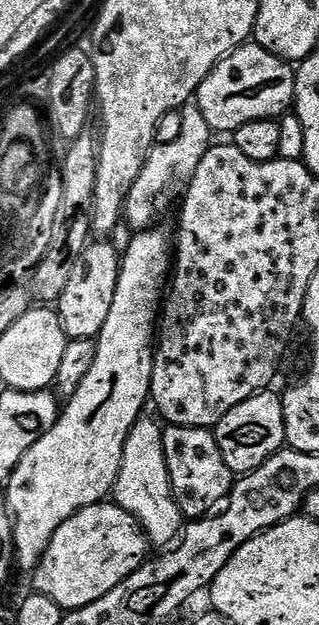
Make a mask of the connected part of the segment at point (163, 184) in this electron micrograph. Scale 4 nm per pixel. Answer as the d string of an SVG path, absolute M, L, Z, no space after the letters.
M196 102L184 105L180 109L180 114L183 118L183 127L179 129L179 138L175 138L175 142L166 144L154 143L144 166L139 170L139 178L135 178L135 182L126 194L124 219L127 224L129 220L134 233L144 232L156 225L153 223L156 222L157 215L164 210L177 180L184 181L192 176L203 154L207 154L207 150L214 143L215 133L207 126L207 118L203 118Z

